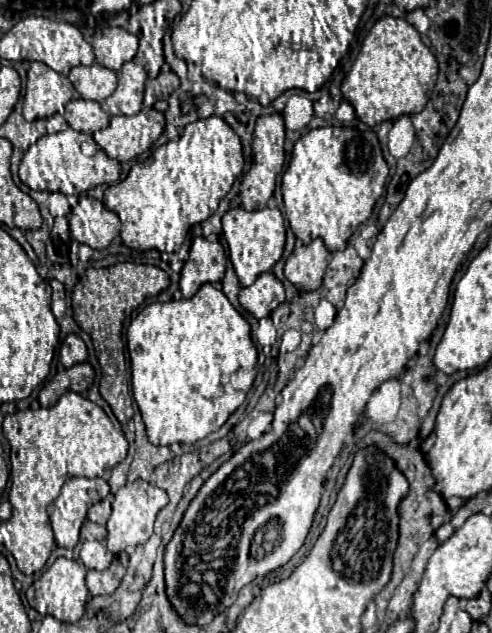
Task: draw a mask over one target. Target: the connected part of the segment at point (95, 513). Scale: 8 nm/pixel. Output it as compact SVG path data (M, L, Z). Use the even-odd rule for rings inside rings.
M110 496L100 500L98 504L94 504L90 510L88 510L88 520L90 522L96 522L96 524L106 524L110 516Z

